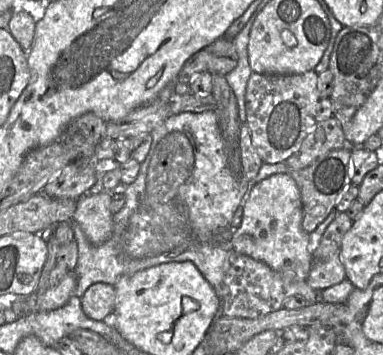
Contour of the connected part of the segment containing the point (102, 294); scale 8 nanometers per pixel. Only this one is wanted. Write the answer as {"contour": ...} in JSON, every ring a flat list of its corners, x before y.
{"contour":[[104,283,93,284,81,297,82,310,88,318,104,321,114,311,115,297,114,285]]}

